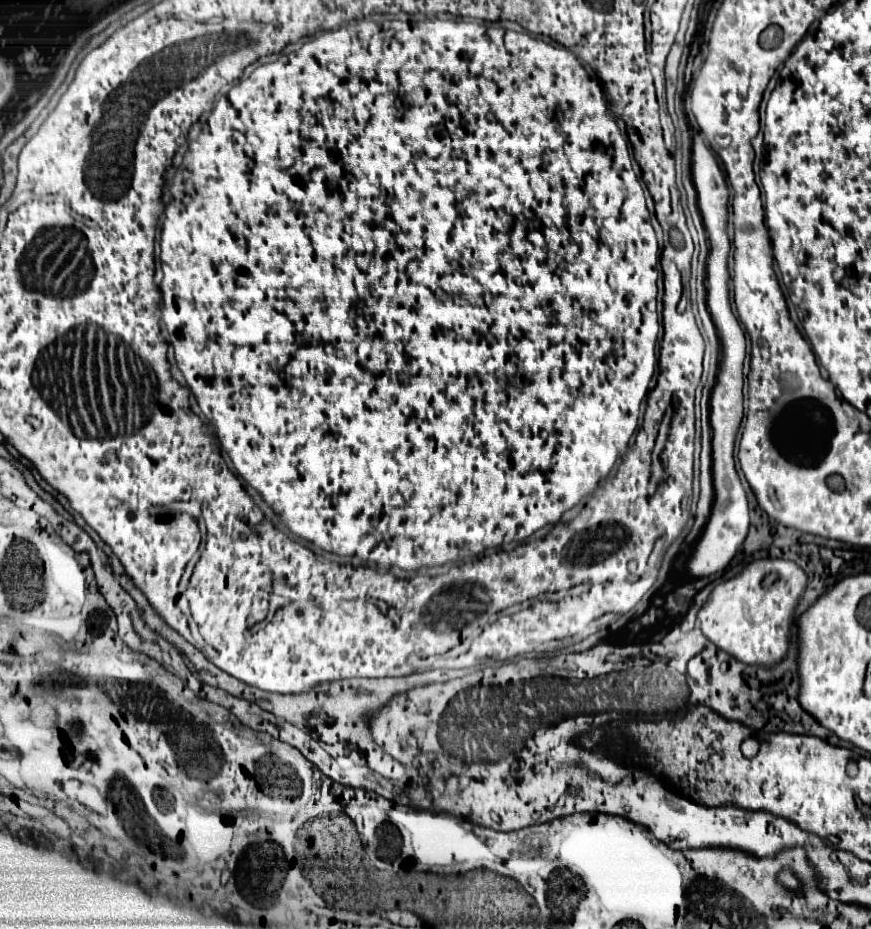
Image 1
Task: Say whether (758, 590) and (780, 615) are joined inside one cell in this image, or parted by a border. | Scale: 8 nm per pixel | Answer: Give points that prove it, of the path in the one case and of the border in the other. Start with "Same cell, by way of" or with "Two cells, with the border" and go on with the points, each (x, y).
Same cell, by way of (755, 608), (769, 611)

